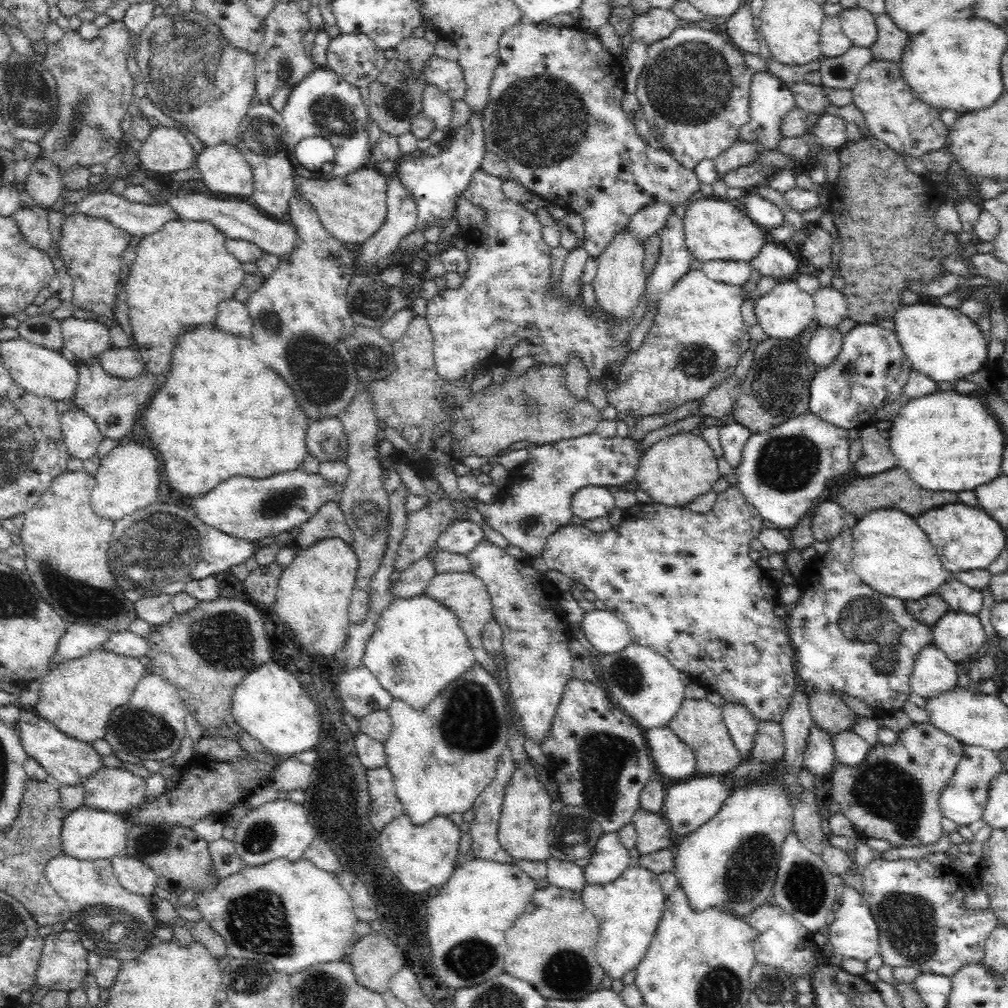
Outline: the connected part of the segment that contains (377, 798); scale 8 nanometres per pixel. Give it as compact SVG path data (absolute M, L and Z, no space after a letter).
M385 766L368 770L366 778L370 795L369 821L373 829L381 833L386 824L404 814L403 805L396 798L391 772Z

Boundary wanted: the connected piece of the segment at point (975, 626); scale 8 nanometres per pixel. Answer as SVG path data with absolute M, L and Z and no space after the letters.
M948 612L933 626L936 643L955 663L978 653L985 644L982 622L978 615Z

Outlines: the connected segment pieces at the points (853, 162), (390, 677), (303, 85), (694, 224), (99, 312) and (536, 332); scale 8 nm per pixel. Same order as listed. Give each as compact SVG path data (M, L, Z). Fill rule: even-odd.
M874 137L863 139L839 150L841 171L830 195L831 217L838 230L843 249L840 257L838 275L844 280L841 292L847 302L849 318L858 325L878 325L884 320L892 320L898 309L905 306L902 294L908 290L908 282L929 284L940 280L946 270L943 266L948 256L959 256L966 262L976 253L975 244L964 243L958 234L946 230L945 245L934 248L930 244L932 234L937 231L936 210L945 200L945 192L940 190L940 184L935 179L912 173L900 154L890 149L884 142Z
M426 594L390 602L369 635L362 664L393 700L403 700L416 712L426 708L476 661L455 615Z
M327 66L321 67L314 72L310 72L296 88L292 88L288 102L284 106L282 121L286 126L285 141L289 159L295 168L296 175L308 180L318 180L332 177L344 177L351 172L356 172L364 166L370 166L369 135L367 132L368 109L363 105L361 89L356 85L345 81L342 76L334 72ZM320 136L328 139L334 149L334 168L325 174L306 170L296 158L296 145L306 138Z
M704 197L689 204L683 217L683 229L691 258L696 258L700 263L716 260L750 262L766 243L766 232L754 224L748 215L744 215L728 200L714 197Z
M80 212L66 216L58 230L56 254L64 263L63 267L72 279L73 297L71 302L77 315L112 330L119 326L116 319L118 283L122 272L122 256L128 248L132 235L118 230L116 226L106 226L106 217L94 217Z
M480 167L471 176L471 182L463 190L463 197L484 212L484 219L470 226L461 235L464 240L464 252L468 259L468 273L458 290L448 290L448 287L438 289L437 294L427 300L425 321L430 325L434 339L433 355L436 370L440 378L448 381L464 377L465 372L474 366L474 362L488 358L488 362L514 360L524 354L534 354L536 365L548 363L548 366L564 367L567 356L574 351L578 353L586 367L588 378L598 383L606 377L604 364L616 362L624 354L614 354L614 348L620 348L618 343L610 342L606 330L609 318L596 318L582 310L582 306L567 306L561 298L550 298L546 294L548 276L550 276L550 247L543 241L538 216L530 213L523 203L510 199L502 191L503 180L488 174Z

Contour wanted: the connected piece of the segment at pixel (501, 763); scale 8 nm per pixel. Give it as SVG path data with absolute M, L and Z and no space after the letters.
M506 745L506 748L500 753L500 756L495 764L495 775L487 788L482 791L473 804L475 817L473 821L469 822L470 840L472 840L471 851L472 856L476 860L492 860L500 864L515 864L516 860L510 856L500 844L497 830L499 827L499 818L501 815L502 799L504 789L507 782L511 779L511 774L514 772L515 762L512 756L511 749Z

